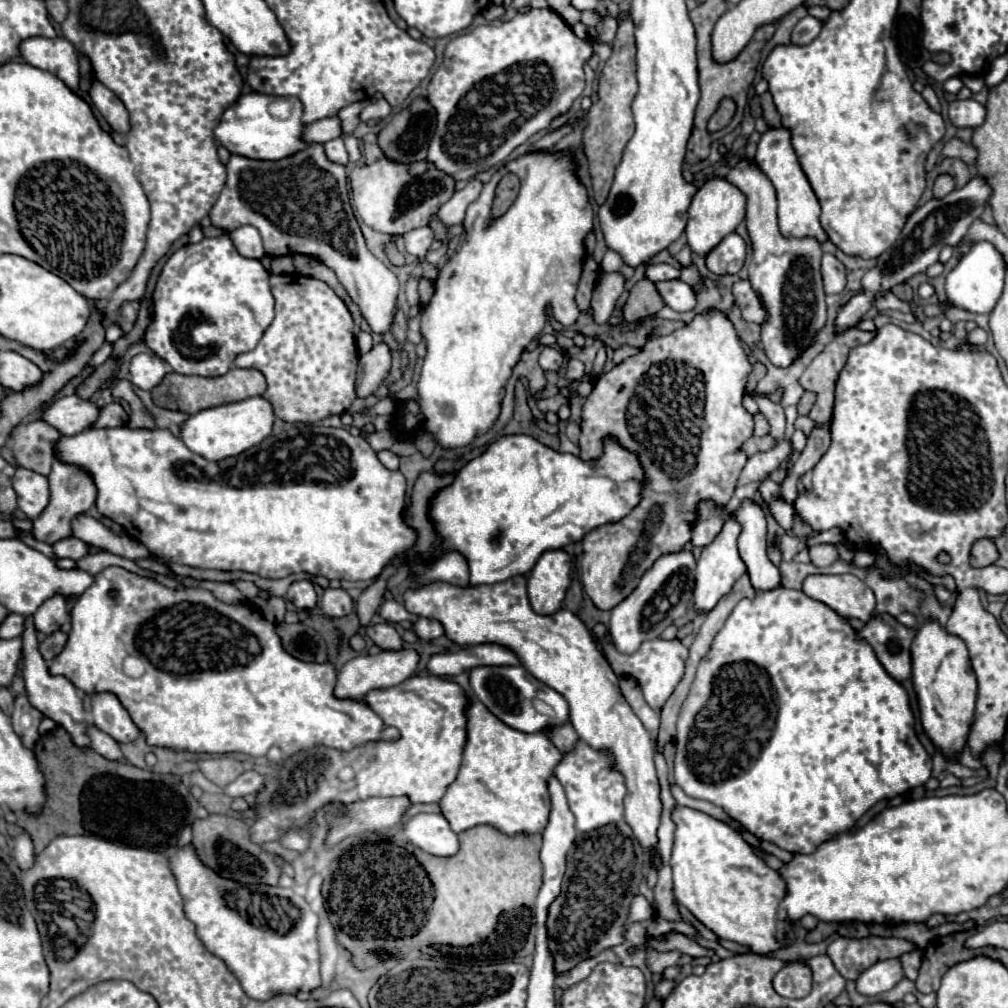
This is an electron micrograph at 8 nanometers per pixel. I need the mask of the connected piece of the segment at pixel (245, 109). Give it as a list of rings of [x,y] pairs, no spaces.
[[[247,93],[241,95],[225,113],[221,123],[215,127],[215,139],[233,155],[243,155],[249,159],[263,159],[263,161],[279,161],[287,159],[299,151],[305,151],[309,147],[307,141],[303,141],[303,109],[301,105],[295,105],[289,119],[275,119],[269,111],[269,101],[277,97],[271,95],[259,95],[259,93]]]

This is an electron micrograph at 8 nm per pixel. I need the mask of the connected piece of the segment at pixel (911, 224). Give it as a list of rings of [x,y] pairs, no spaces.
[[[981,175],[971,177],[961,189],[953,189],[947,197],[943,199],[929,199],[925,205],[915,209],[911,217],[907,219],[899,239],[877,257],[877,265],[869,269],[863,277],[863,287],[859,293],[855,293],[837,313],[835,317],[835,333],[843,333],[851,327],[857,327],[863,315],[873,307],[877,297],[883,297],[885,293],[891,291],[891,287],[905,283],[907,279],[925,273],[929,265],[939,261],[941,247],[955,247],[961,243],[961,239],[967,235],[967,227],[975,223],[975,219],[981,219],[985,207],[989,205],[991,199],[991,185],[987,179]]]

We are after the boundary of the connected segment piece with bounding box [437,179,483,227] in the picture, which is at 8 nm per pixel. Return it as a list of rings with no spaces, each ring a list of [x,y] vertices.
[[[479,179],[467,181],[467,185],[465,185],[461,191],[455,191],[453,197],[439,209],[437,217],[439,217],[447,227],[453,227],[453,225],[463,223],[465,211],[467,211],[467,207],[479,197],[481,187],[483,187],[483,181],[479,181]]]

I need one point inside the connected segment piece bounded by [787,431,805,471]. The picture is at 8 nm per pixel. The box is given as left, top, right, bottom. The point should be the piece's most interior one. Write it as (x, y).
(798, 440)

